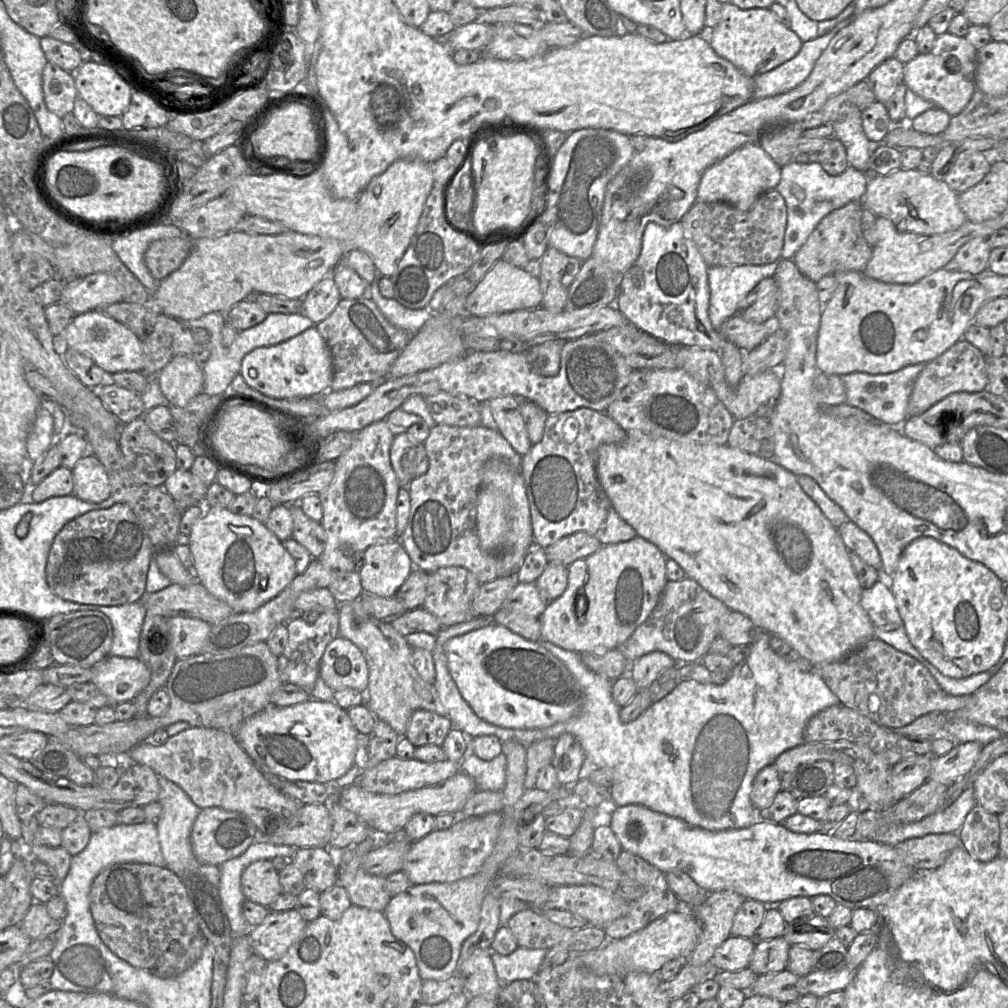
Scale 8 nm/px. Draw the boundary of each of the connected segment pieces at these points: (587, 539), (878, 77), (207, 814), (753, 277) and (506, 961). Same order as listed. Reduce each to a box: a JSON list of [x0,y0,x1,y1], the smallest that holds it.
[[543,531,602,566],[867,57,904,103],[190,807,257,865],[708,262,779,331],[491,946,547,984]]

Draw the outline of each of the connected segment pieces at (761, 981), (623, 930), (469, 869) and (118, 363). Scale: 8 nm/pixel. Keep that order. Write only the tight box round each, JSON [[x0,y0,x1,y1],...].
[[749,969,801,1004],[604,850,682,939],[402,812,502,885],[57,310,145,374]]

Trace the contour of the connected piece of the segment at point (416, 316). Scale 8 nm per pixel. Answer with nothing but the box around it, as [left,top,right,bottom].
[362,269,432,334]

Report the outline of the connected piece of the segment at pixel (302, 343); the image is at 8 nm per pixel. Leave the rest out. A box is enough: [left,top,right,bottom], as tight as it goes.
[240,326,333,399]

